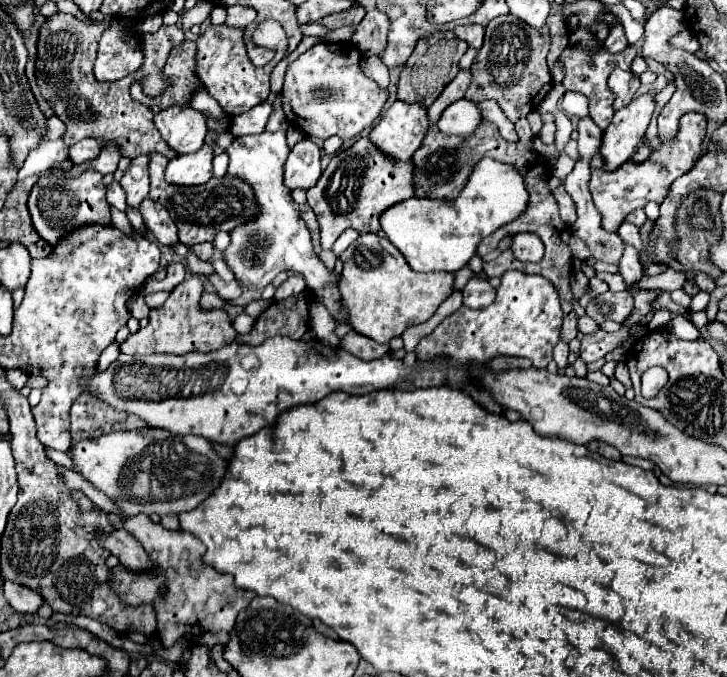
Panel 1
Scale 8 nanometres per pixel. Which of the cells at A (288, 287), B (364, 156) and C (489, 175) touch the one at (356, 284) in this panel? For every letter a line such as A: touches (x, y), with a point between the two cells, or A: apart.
A: apart
B: touches (368, 232)
C: touches (409, 263)

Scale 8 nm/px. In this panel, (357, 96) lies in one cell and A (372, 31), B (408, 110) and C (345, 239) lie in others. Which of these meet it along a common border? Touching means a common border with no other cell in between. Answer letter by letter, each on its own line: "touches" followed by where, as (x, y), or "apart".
A: touches (356, 48)
B: touches (373, 123)
C: apart

